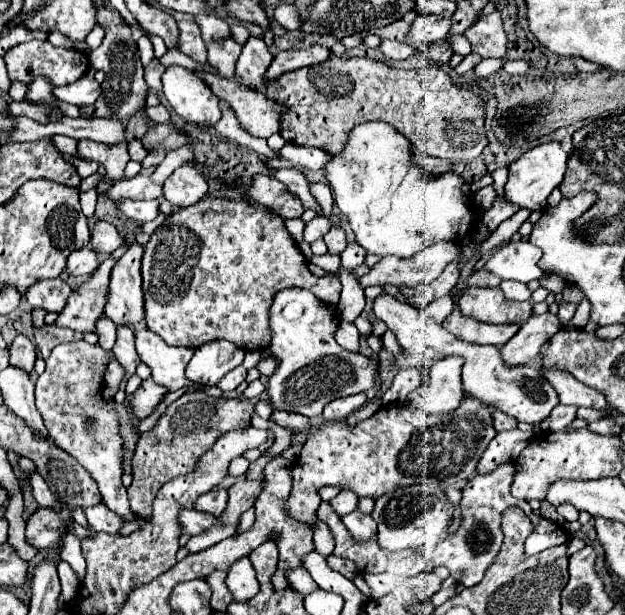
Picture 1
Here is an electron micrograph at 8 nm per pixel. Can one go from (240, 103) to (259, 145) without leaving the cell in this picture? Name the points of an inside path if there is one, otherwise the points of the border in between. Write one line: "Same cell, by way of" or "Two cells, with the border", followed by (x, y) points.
Two cells, with the border (221, 103), (231, 107), (243, 129), (246, 129), (253, 137), (267, 140)

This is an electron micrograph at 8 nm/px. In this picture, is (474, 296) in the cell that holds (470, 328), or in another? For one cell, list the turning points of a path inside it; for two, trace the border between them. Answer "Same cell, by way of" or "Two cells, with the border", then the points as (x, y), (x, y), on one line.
Two cells, with the border (460, 293), (458, 306), (459, 309), (463, 312), (463, 315), (475, 318), (477, 319), (477, 321), (482, 321), (483, 323), (488, 324), (521, 324)

